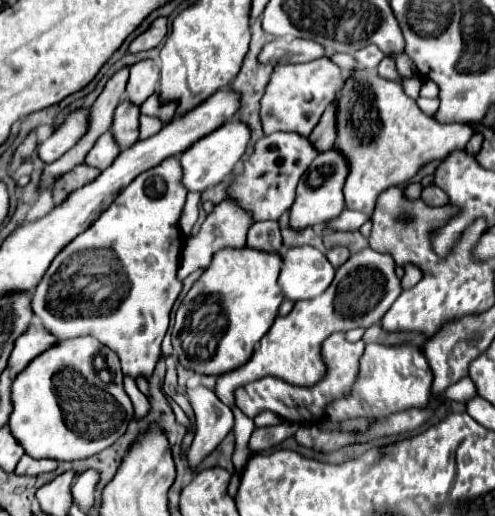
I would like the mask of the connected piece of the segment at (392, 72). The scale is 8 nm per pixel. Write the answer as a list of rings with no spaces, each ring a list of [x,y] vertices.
[[[385,56],[385,60],[381,60],[377,72],[379,72],[379,76],[383,76],[383,78],[387,78],[387,80],[399,80],[399,78],[401,78],[399,72],[397,72],[395,62],[393,62],[389,56]]]

